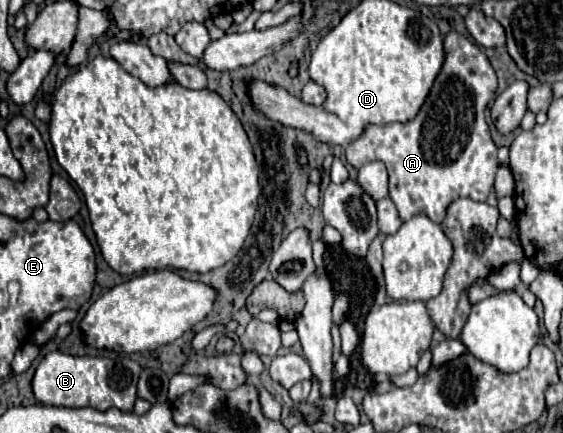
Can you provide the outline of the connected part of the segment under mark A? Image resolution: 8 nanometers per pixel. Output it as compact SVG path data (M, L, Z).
M450 31L444 39L446 61L440 75L434 81L434 87L424 101L420 113L408 123L390 123L390 125L368 125L360 139L346 147L346 161L360 169L360 163L382 161L390 175L390 199L394 201L400 219L412 219L414 215L426 215L430 221L440 223L446 215L446 207L458 199L468 197L472 201L486 201L490 189L494 187L494 177L498 169L496 145L492 143L484 111L496 95L496 73L486 59L486 55L464 35Z

